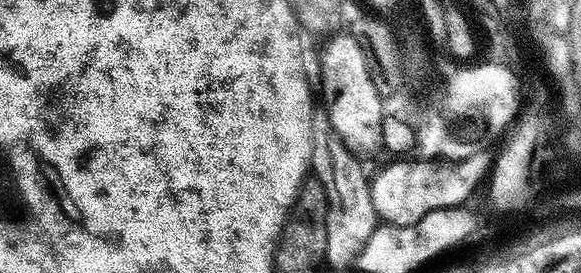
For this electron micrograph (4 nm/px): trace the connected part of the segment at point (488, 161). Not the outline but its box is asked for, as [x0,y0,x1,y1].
[370,149,492,226]

